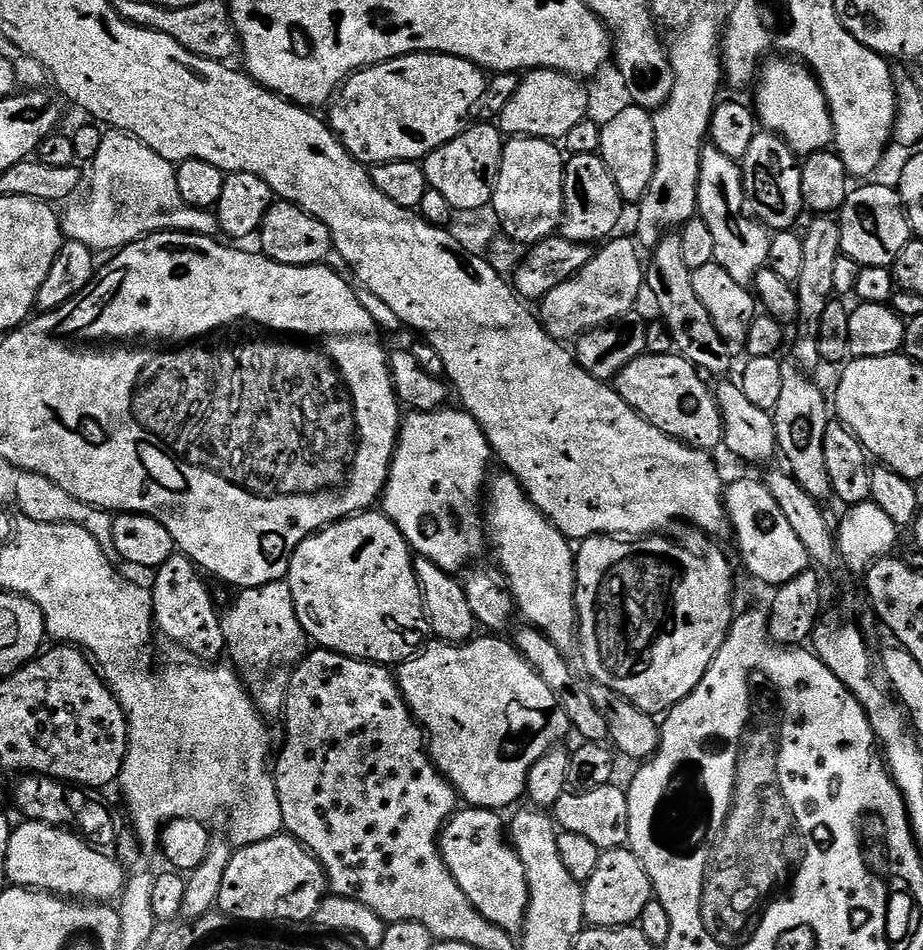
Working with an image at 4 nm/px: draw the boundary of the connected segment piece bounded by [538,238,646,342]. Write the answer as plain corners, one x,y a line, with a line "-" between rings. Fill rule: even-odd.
612,238
603,245
604,248
595,253
592,261
583,268
574,278
562,282
562,286
554,286
550,294
546,294
544,299
538,304
538,319
543,324
546,331
556,340
561,342
575,341
577,336
584,332
589,332
595,328
600,328
603,324
610,324
613,320
622,318
626,313
633,311
637,307
636,299
646,288
646,264
640,255
641,249
635,239
616,240

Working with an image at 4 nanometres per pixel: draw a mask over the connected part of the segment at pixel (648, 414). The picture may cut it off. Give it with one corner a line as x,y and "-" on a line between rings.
645,354
634,358
630,366
622,366
614,387
642,419
662,430
662,434
672,436
692,448
713,450
716,447
719,449
724,443
724,423
713,389
710,384
708,388
707,382
700,369
695,368
685,356

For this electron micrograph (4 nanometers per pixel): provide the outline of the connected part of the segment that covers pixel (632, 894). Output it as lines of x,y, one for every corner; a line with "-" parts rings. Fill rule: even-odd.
609,848
601,851
598,870
584,885
584,919
594,928
627,928
639,921
642,910
653,899
650,878
632,849

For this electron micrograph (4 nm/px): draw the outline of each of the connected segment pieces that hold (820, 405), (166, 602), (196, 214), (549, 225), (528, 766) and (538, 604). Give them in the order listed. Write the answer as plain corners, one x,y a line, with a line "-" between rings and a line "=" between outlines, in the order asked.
782,363
782,395
778,406
772,413
776,427
776,447
779,455
784,456
787,471
817,502
824,502
832,496
830,474
826,470
826,430
830,423
830,400
812,380
807,380
795,363
=
174,554
168,561
155,569
154,576
156,576
156,581
150,584
152,619
159,635
161,632
166,639
173,640
174,643
181,644
184,648
192,648
193,654
196,655
193,657
199,658
201,661
215,661
219,657
216,655
225,651
223,626
221,624
221,613
218,610
216,612
216,604
212,601
211,594
208,593
208,584
203,580
205,577
202,575
201,569
197,568
195,562
189,560
187,556
=
105,131
102,146
98,146
94,167
96,167
96,177
92,180
92,193
81,204
69,203
67,205
69,208
62,212
65,237
74,242
82,242
82,246
91,248
93,253
101,254
100,252
108,251
111,253
113,250
125,248
127,244
132,244
144,236
151,236
153,232
192,232
195,236
213,238
221,235
215,211
190,206
182,198
182,194
178,194
176,164
162,158
162,154
150,150
150,146
146,146
129,132
=
518,136
505,143
491,203
503,235
531,246
559,229
564,216
565,163
565,153
550,140
=
492,634
482,636
467,644
429,643
399,665
395,677
426,737
428,755
436,769
452,783
457,797
474,808
505,810
525,795
534,762
561,743
560,739
570,732
570,725
554,690
542,682
515,643
495,640
=
503,474
504,476
493,475
490,483
486,488
486,532
490,537
490,544
496,547
496,560
495,563
498,565
501,572
504,573
504,577
508,580
508,590
512,593
513,600
516,601
516,606
519,615
525,616
527,623
531,627
536,628
539,632
543,632
546,638
550,638
550,642
554,642
554,646
558,646
565,654
573,651
574,645
578,640
578,625
576,622
576,557
574,555
573,545
570,543
568,537
558,531
552,523
545,518
545,516
533,506
532,501
528,499
524,488
511,476
510,474

